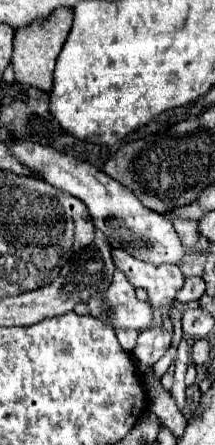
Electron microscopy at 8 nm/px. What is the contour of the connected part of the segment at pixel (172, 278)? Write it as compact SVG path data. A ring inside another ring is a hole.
M115 250L113 262L127 274L135 288L145 288L153 308L165 308L177 298L185 276L179 266L151 266L131 258L125 250Z

